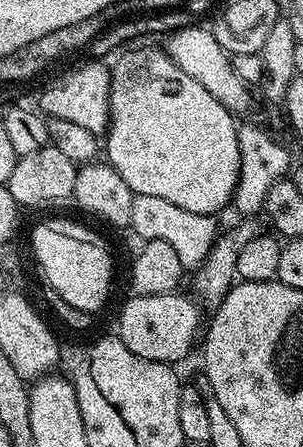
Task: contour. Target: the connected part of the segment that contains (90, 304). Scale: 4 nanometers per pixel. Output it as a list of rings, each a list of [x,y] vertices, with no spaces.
[[[40,223],[32,231],[32,251],[45,281],[52,286],[51,294],[62,297],[66,305],[95,313],[107,301],[112,287],[112,255],[98,232],[83,231],[72,223]]]

